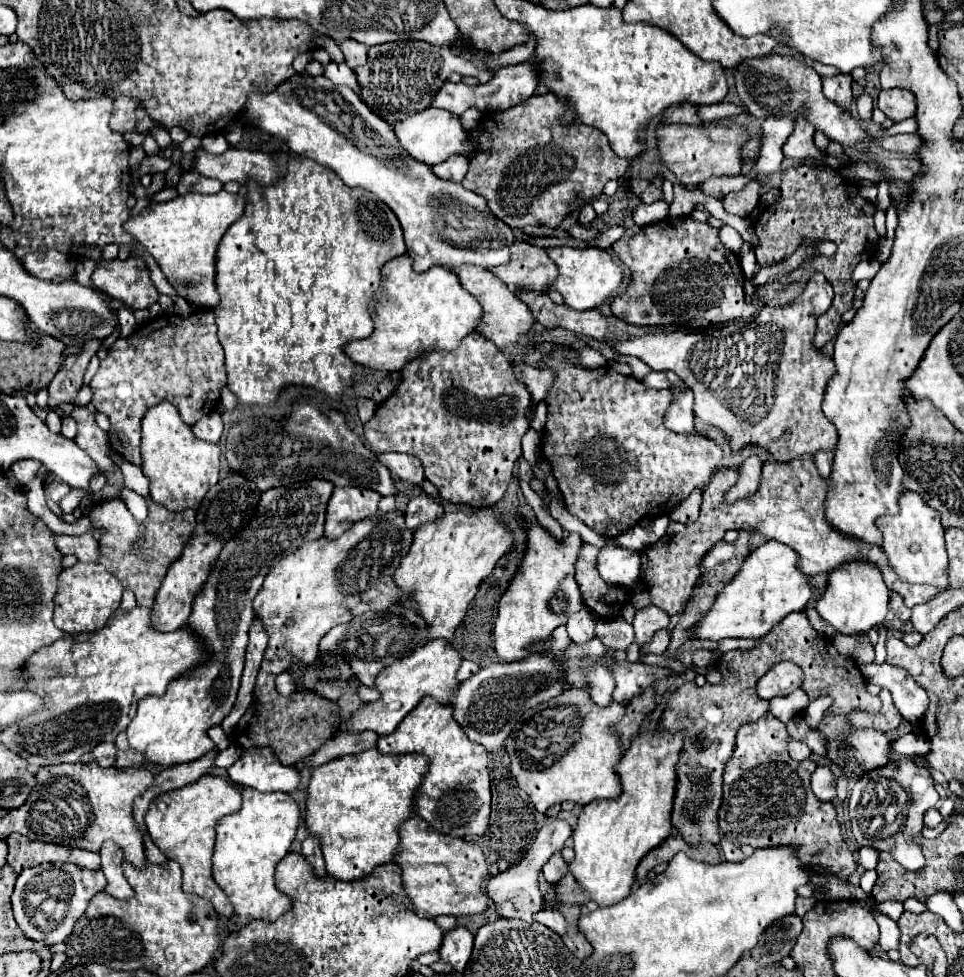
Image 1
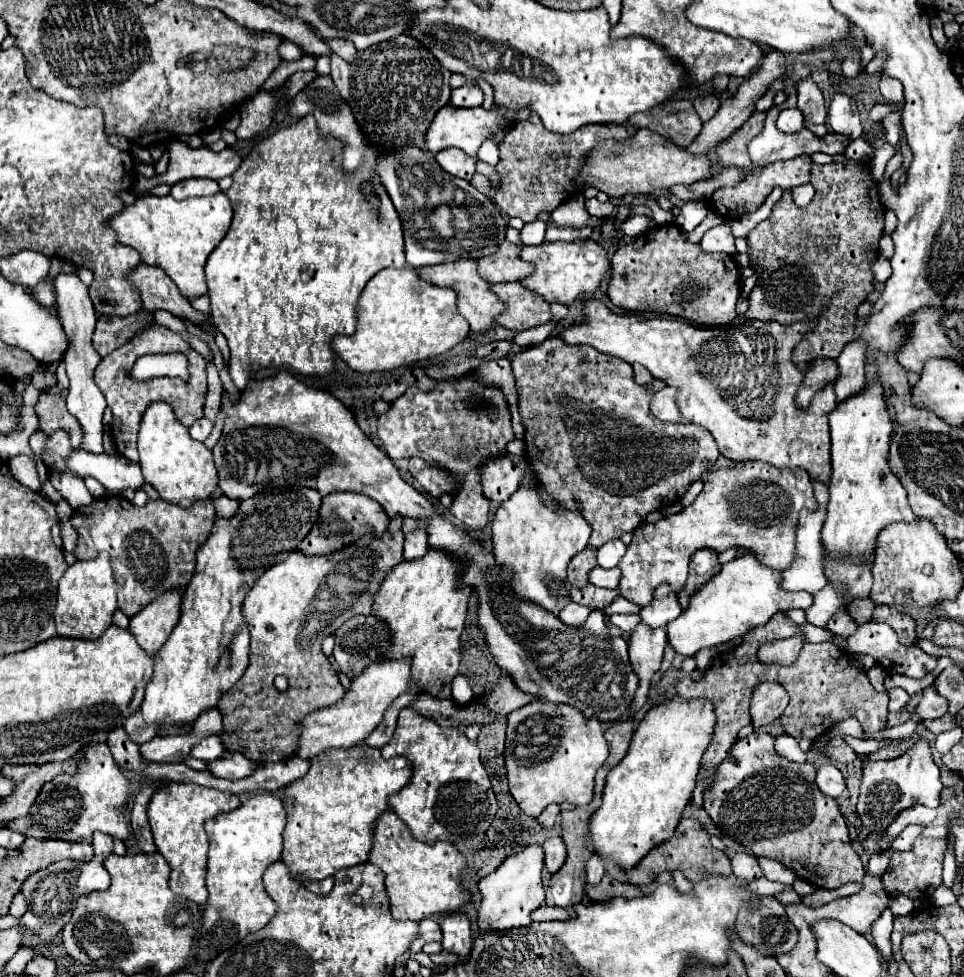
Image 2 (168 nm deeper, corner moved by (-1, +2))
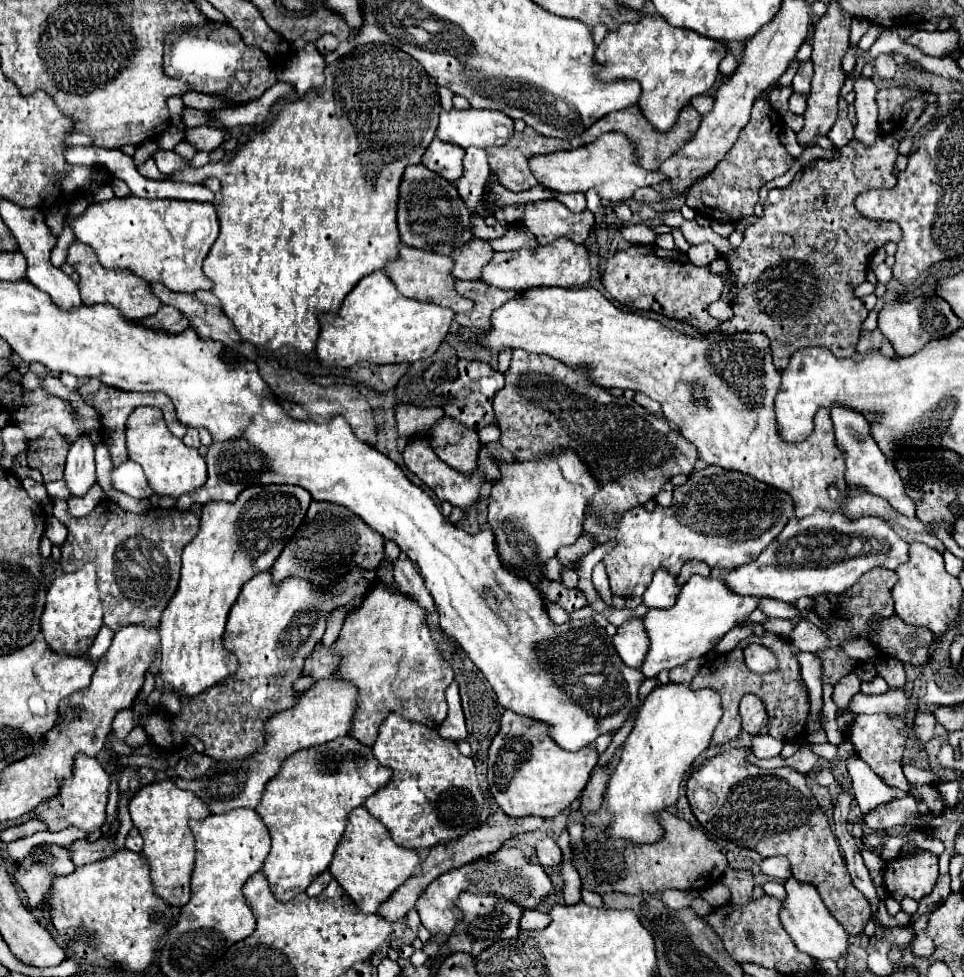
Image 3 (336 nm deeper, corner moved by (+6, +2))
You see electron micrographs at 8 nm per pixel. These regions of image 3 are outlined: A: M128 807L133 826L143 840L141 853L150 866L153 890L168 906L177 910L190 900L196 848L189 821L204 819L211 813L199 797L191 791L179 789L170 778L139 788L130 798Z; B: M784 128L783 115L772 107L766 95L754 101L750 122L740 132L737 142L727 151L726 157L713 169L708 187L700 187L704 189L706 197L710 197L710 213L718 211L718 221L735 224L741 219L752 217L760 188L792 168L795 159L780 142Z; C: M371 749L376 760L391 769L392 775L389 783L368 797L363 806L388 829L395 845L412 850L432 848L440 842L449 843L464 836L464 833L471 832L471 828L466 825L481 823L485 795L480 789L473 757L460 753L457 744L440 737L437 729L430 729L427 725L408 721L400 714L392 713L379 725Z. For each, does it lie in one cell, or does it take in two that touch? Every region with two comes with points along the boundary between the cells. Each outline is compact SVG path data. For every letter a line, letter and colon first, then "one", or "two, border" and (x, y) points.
A: one
B: one
C: one

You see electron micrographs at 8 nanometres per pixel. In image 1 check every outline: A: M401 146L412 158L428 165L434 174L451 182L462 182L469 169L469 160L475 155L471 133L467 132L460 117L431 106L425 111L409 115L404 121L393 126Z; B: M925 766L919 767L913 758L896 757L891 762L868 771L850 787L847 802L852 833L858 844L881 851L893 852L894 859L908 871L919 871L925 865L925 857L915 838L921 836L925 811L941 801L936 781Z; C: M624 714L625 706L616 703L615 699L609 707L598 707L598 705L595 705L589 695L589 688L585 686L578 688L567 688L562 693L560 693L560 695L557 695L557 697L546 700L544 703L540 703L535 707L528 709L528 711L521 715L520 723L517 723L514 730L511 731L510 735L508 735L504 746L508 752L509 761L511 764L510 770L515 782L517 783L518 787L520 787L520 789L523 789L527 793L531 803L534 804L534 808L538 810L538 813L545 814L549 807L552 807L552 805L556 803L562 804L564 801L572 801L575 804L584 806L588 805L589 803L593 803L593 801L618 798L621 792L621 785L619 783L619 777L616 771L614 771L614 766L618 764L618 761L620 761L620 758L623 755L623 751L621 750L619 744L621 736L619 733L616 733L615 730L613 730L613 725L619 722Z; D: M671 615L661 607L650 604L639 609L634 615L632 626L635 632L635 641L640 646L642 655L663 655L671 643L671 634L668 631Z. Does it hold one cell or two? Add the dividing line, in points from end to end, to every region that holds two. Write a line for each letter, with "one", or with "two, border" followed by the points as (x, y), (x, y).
A: two, border (469, 159), (461, 153), (453, 153), (434, 164), (431, 168)
B: one
C: one
D: two, border (666, 628), (659, 629), (648, 642), (640, 646)

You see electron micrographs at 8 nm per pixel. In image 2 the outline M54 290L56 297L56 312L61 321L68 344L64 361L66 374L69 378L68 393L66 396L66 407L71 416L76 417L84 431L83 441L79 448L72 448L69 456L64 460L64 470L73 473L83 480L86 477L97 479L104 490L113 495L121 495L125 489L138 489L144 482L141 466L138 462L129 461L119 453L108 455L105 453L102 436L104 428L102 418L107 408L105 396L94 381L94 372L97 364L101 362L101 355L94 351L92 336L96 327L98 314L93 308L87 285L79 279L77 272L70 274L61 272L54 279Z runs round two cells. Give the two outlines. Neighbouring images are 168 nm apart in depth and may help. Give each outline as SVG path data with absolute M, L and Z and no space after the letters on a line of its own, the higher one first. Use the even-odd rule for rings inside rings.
M61 272L54 279L54 290L56 297L56 312L61 321L64 333L67 336L68 344L64 361L66 374L69 378L68 393L66 396L66 407L71 416L76 417L84 431L82 449L90 453L105 453L102 436L104 428L102 418L107 408L105 396L94 381L94 372L97 364L101 362L101 355L94 351L92 336L96 327L98 314L93 308L87 285L79 279L77 272L70 274Z
M81 446L72 448L71 453L64 460L64 470L83 480L86 477L97 479L104 490L108 490L113 495L121 495L129 488L138 489L144 482L138 462L129 461L115 452L110 455L90 453Z

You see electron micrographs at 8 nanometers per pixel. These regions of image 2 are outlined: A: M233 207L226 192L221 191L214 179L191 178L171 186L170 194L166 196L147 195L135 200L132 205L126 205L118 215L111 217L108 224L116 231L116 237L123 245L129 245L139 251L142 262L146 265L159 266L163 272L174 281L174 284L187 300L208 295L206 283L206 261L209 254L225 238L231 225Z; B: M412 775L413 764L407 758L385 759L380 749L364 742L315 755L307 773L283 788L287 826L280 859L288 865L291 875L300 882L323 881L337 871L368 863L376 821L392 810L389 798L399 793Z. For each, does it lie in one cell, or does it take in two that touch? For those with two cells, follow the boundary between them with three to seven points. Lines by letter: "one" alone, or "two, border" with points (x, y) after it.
A: two, border (220, 190), (213, 194), (188, 196), (181, 199), (170, 195)
B: one

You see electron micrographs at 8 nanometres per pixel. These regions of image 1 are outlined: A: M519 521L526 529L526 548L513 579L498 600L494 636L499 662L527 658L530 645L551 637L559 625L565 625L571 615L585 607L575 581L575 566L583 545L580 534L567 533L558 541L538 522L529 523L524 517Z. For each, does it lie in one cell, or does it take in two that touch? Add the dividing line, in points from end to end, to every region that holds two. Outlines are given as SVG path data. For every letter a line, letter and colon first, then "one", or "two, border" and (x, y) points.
A: one

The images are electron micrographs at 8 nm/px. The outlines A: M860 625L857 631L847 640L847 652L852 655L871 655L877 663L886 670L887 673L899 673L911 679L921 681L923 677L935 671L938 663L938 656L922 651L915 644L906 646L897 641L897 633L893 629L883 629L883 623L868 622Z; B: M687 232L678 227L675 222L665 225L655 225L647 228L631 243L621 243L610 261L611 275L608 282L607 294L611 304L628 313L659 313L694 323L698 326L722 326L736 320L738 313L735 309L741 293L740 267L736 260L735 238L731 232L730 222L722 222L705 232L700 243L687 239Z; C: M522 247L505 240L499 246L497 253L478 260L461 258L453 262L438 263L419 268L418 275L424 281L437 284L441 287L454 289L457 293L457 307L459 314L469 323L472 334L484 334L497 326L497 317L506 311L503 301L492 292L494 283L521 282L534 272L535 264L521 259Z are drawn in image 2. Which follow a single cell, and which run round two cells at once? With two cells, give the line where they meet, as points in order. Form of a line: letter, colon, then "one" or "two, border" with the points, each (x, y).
A: one
B: two, border (700, 243), (699, 246), (706, 252), (727, 252), (734, 255)
C: two, border (478, 260), (478, 273), (491, 284)

